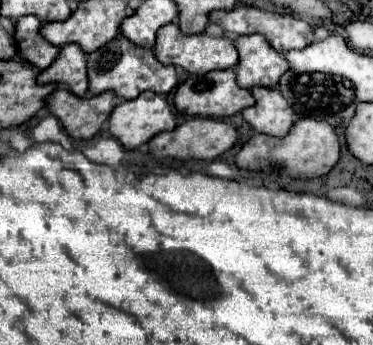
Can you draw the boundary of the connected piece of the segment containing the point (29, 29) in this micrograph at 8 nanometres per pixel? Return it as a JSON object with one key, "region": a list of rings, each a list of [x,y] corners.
{"region":[[[22,16],[18,22],[18,48],[20,54],[28,60],[34,62],[38,68],[48,68],[60,54],[60,48],[50,44],[42,34],[42,20],[38,16]]]}

